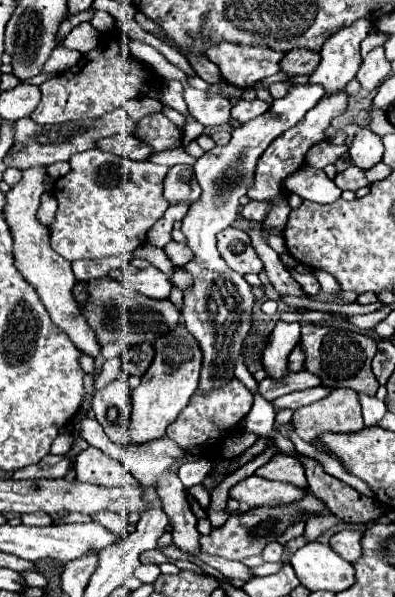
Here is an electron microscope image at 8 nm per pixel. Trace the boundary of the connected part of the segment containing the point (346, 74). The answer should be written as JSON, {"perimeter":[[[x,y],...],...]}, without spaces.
{"perimeter":[[[357,21],[351,27],[337,31],[321,47],[321,63],[309,77],[309,85],[321,85],[325,93],[339,93],[355,77],[361,57],[359,43],[367,37],[373,25],[369,21]]]}

